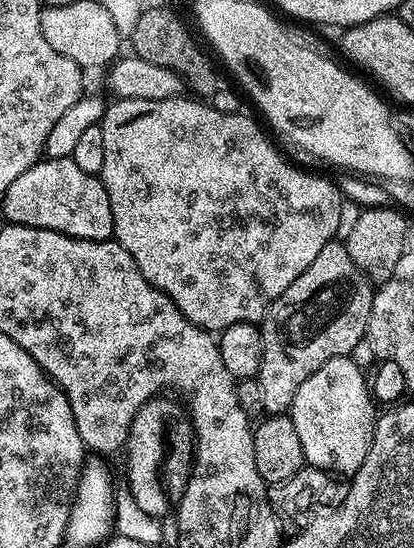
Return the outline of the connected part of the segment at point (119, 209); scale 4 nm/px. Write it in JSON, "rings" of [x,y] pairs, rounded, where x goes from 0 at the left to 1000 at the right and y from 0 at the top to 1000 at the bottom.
{"rings":[[[425,175],[399,182],[312,182],[278,179],[271,193],[249,203],[244,224],[254,241],[254,299],[244,299],[237,323],[249,328],[249,341],[263,358],[263,380],[273,380],[275,440],[287,442],[302,460],[321,467],[331,489],[341,489],[341,504],[360,511],[365,522],[377,522],[469,595],[481,595],[502,606],[534,606],[563,591],[585,588],[633,589],[645,564],[766,474],[775,453],[809,434],[814,401],[824,401],[824,372],[833,367],[816,338],[807,330],[778,325],[771,318],[739,318],[720,310],[703,296],[691,296],[674,283],[674,274],[645,254],[645,245],[606,215],[594,215],[587,204],[556,208],[524,204],[498,184],[473,182],[461,175]]]}

